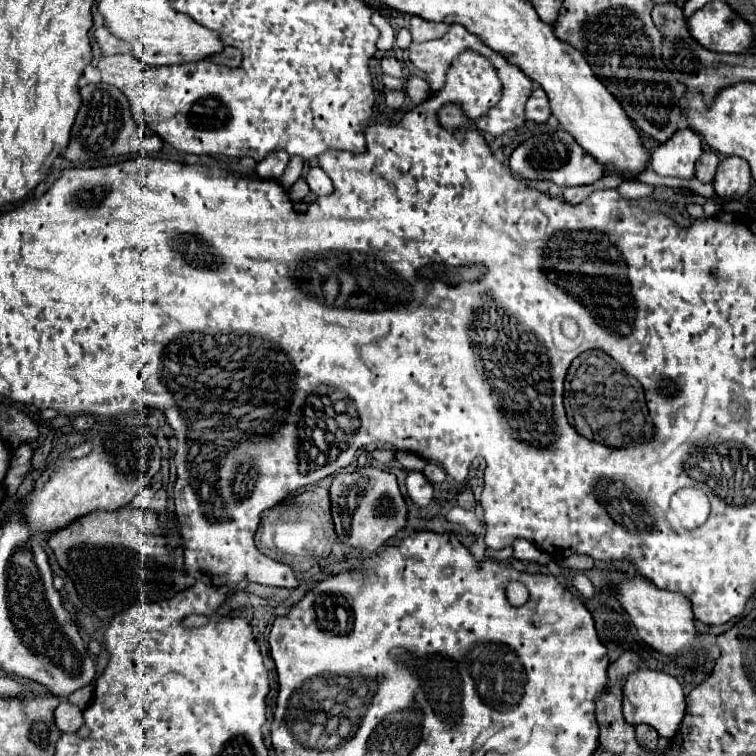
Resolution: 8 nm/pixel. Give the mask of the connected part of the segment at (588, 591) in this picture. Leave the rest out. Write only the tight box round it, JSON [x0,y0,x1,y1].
[573,574,595,600]

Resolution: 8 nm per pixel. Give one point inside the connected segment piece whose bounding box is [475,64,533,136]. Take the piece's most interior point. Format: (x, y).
(508, 114)

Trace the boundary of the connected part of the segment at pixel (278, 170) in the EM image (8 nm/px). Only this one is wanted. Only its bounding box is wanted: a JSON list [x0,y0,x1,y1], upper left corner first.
[257,150,289,180]

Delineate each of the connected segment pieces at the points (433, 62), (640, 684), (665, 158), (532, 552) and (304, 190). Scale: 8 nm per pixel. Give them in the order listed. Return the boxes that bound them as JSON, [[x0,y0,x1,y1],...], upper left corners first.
[[409,24,463,92],[623,668,685,738],[649,130,701,180],[513,540,551,565],[289,178,309,200]]

